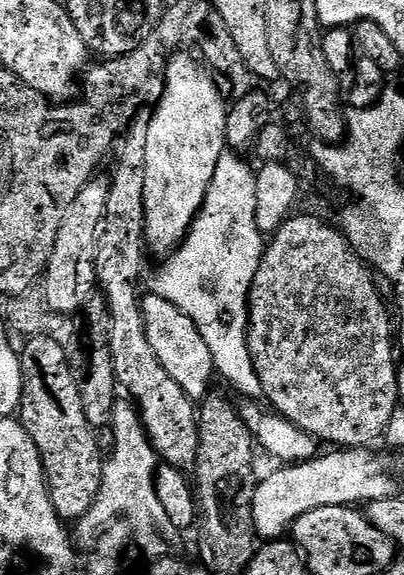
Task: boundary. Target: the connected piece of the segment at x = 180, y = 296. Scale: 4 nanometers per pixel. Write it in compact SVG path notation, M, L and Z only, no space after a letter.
M226 150L219 158L201 211L184 240L164 257L165 265L154 274L151 292L179 306L195 322L211 350L216 375L249 396L245 398L257 398L262 390L249 353L249 291L267 240L255 222L257 173L237 156L236 151Z

